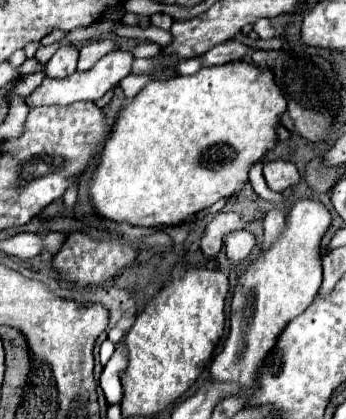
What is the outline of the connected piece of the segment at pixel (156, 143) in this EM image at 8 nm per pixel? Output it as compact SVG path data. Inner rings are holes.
M229 62L223 66L211 66L211 68L201 68L193 76L173 76L169 80L151 80L127 106L123 106L117 114L117 120L113 124L111 136L105 140L105 146L99 154L99 162L93 170L93 176L89 180L89 202L95 210L95 214L103 220L111 222L127 222L131 226L143 226L143 228L155 228L155 226L175 226L191 218L193 214L205 210L207 206L215 204L223 196L233 196L235 192L241 190L241 186L247 182L247 172L249 166L265 156L269 148L275 144L275 126L279 124L279 116L285 112L285 98L281 92L277 92L277 86L273 84L273 76L269 72L261 72L255 64L245 64L245 62Z

